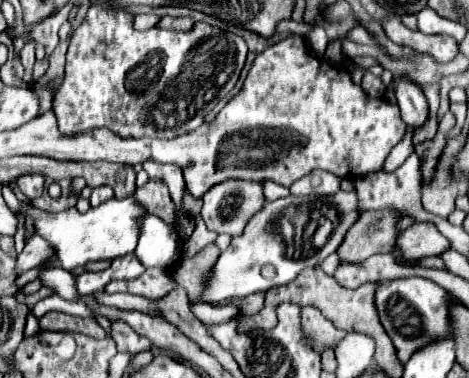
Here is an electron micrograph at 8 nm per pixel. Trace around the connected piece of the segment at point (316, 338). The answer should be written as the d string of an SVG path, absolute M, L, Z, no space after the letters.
M304 308L302 310L302 328L308 336L312 336L312 344L318 354L322 354L324 348L334 346L338 340L346 336L344 330L338 330L318 308Z

